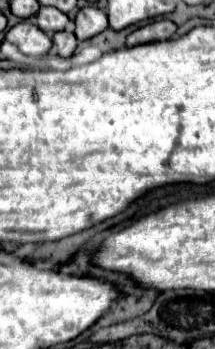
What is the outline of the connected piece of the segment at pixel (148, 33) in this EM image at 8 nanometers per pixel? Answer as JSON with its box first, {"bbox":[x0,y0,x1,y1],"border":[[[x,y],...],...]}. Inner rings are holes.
{"bbox":[126,20,176,46],"border":[[[154,20],[138,30],[134,30],[128,40],[126,46],[138,46],[138,44],[148,44],[148,42],[158,42],[158,40],[168,40],[172,38],[172,34],[176,32],[176,24],[170,20]]]}

